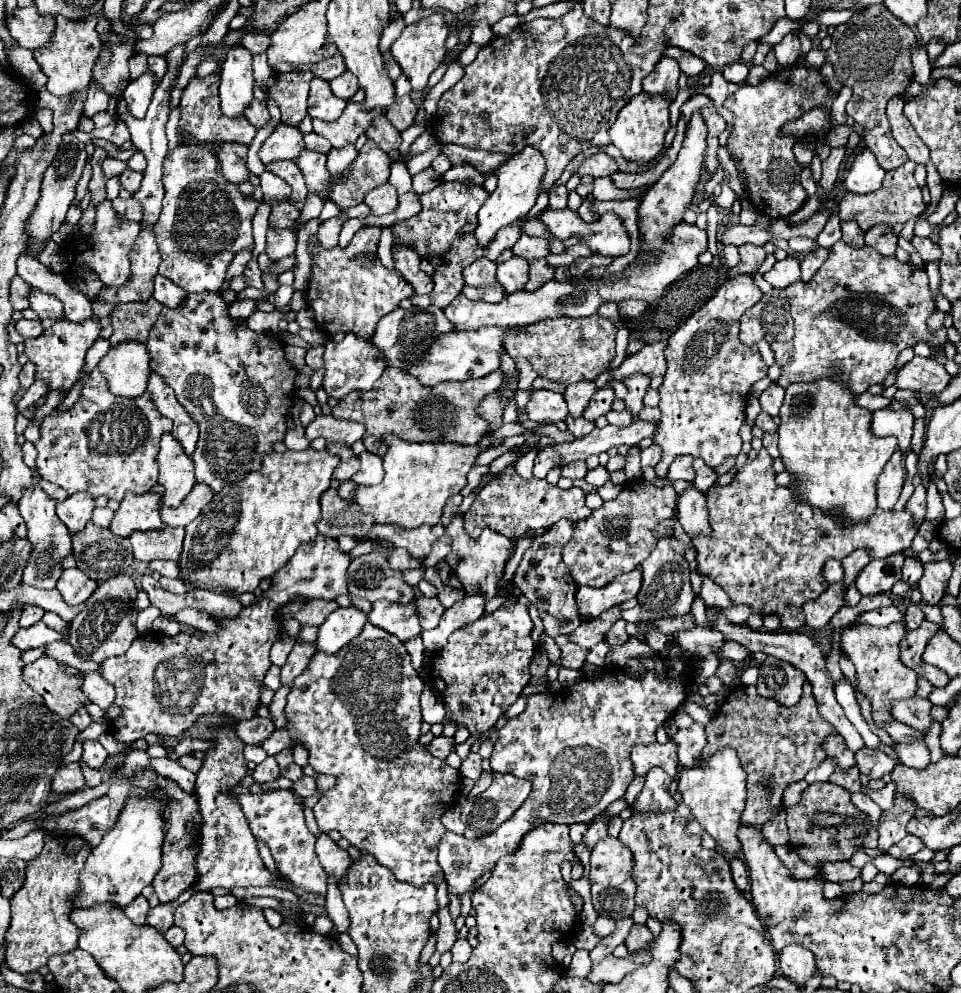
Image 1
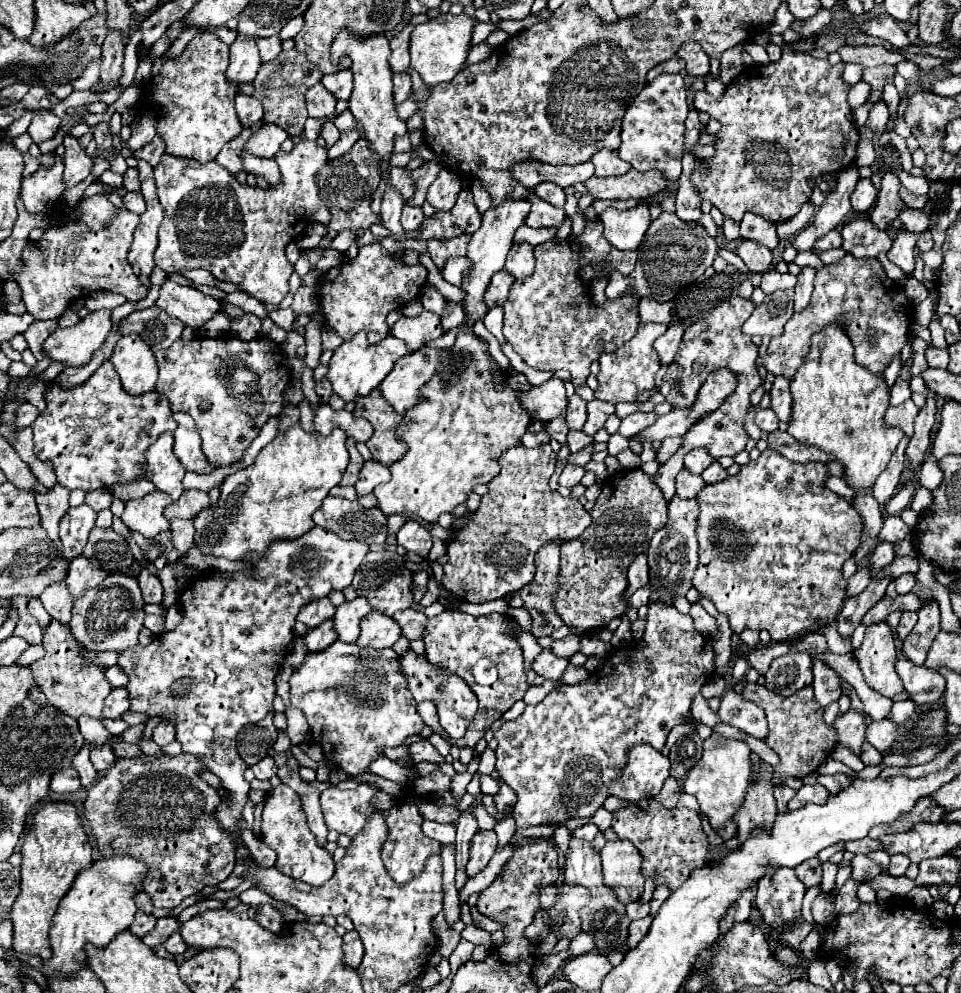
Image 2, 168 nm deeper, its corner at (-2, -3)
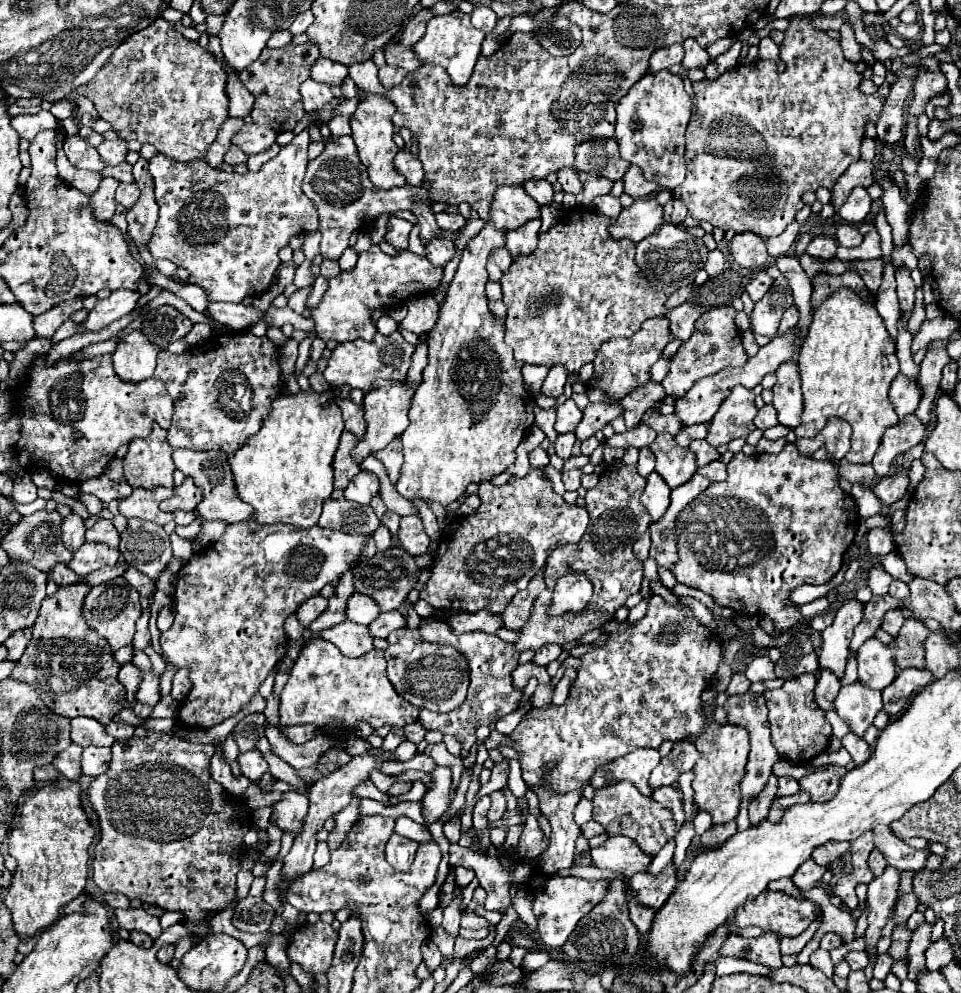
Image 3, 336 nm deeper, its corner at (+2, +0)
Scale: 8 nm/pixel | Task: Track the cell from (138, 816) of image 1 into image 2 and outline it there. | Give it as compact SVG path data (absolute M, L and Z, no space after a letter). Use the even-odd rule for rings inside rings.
M112 855L112 857L102 857L98 861L92 863L90 869L84 869L78 873L76 881L72 883L70 891L62 897L58 911L52 919L52 929L50 929L50 945L52 945L52 959L44 961L42 973L48 977L52 971L62 971L64 975L72 975L78 971L78 965L86 961L86 953L84 953L84 943L94 943L96 947L110 943L110 939L114 939L114 935L118 935L118 931L124 931L130 927L130 923L134 921L136 915L136 905L134 905L134 895L142 891L144 885L144 877L148 873L148 867L144 861L136 861L132 855Z

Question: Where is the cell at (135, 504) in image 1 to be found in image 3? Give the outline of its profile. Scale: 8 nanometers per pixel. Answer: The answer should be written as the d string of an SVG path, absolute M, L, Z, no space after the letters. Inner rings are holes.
M136 488L132 496L120 502L120 512L126 518L144 518L144 520L154 520L158 524L166 524L174 520L172 512L162 512L158 504L166 498L172 496L170 488L156 488L156 490L142 490Z

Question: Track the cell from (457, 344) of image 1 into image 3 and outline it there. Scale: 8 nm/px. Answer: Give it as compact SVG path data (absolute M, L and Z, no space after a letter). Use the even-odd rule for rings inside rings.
M380 380L376 384L376 388L364 396L364 418L368 422L368 430L366 430L366 436L362 440L358 440L358 444L352 450L352 458L358 466L362 464L364 458L386 448L396 436L400 436L406 430L408 408L410 408L410 400L412 400L412 390L408 390L406 384L408 382L392 384L388 380Z

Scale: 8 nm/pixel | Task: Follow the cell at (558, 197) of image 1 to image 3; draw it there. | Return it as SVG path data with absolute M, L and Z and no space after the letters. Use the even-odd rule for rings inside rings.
M528 180L522 188L524 188L526 194L532 196L540 206L552 202L554 190L552 190L552 186L550 186L546 180Z

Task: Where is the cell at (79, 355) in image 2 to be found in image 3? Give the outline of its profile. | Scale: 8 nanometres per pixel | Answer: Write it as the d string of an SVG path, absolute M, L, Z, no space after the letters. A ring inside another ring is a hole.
M114 290L106 300L98 300L96 308L82 324L86 330L102 330L110 322L130 314L136 308L140 294L136 290Z

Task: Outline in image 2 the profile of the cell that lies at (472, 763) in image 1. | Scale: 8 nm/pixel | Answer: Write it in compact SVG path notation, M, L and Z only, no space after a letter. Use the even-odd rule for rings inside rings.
M476 773L476 775L480 777L482 793L486 793L486 795L496 795L498 793L498 783L490 775L484 775L484 773Z

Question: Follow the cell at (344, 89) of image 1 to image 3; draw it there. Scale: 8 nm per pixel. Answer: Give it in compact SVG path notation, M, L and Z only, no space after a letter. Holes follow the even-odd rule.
M318 58L312 66L312 80L316 82L324 82L328 86L342 86L342 80L348 76L348 68L326 60L326 58Z

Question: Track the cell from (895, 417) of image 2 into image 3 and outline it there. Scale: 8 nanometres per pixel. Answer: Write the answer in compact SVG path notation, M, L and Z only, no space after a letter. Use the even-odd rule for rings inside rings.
M898 374L894 378L890 386L890 400L900 418L914 412L920 404L920 398L922 398L922 388L916 378L908 378L904 374Z

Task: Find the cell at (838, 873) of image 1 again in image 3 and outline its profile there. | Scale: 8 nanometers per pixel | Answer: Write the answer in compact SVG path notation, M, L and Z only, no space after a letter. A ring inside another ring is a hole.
M874 848L872 852L870 852L870 858L868 858L868 864L870 864L870 868L874 870L874 874L876 876L880 876L884 870L886 870L886 858L882 856L882 852L878 850L878 848Z

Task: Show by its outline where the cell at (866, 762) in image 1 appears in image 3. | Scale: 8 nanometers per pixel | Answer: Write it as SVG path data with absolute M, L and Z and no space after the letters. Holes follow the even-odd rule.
M848 732L848 734L842 738L842 744L844 744L844 748L850 752L854 764L864 764L864 762L870 758L870 746L868 746L862 738L858 738L856 734Z

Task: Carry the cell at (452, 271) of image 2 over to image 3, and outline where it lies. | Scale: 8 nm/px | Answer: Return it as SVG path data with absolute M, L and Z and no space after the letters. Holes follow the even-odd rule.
M432 238L424 244L424 250L434 266L446 266L448 260L454 256L454 242L446 238Z

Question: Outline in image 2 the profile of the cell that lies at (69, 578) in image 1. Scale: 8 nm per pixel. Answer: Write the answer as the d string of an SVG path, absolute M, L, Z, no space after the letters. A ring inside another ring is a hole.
M82 555L76 557L70 563L70 569L66 575L66 585L68 585L72 599L78 601L86 591L98 587L106 575L108 575L106 571L98 571L98 567L92 567L86 557L82 557Z

